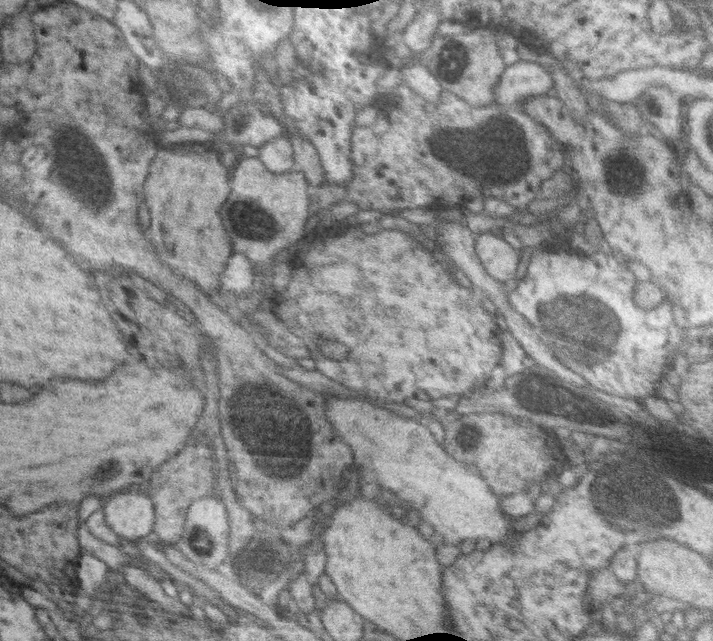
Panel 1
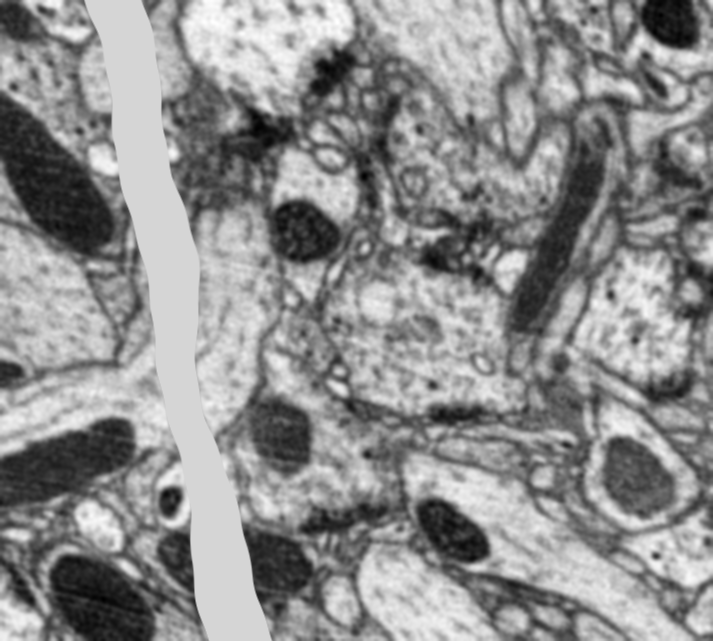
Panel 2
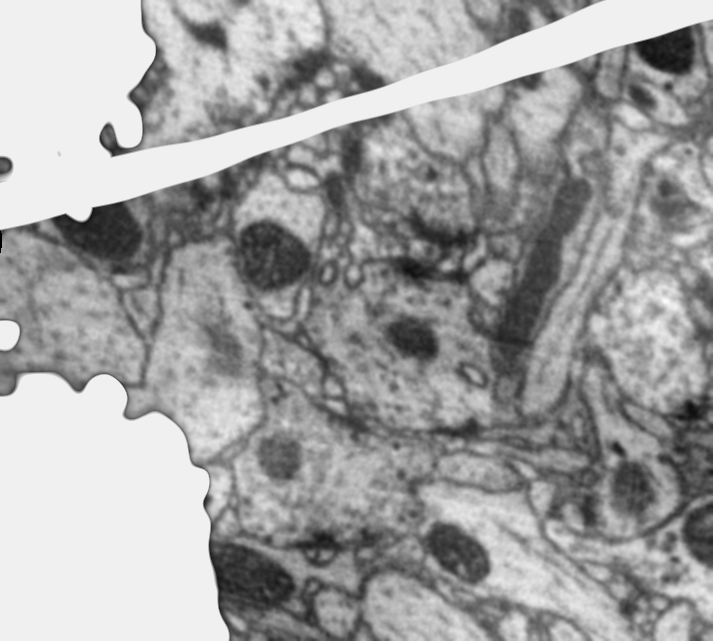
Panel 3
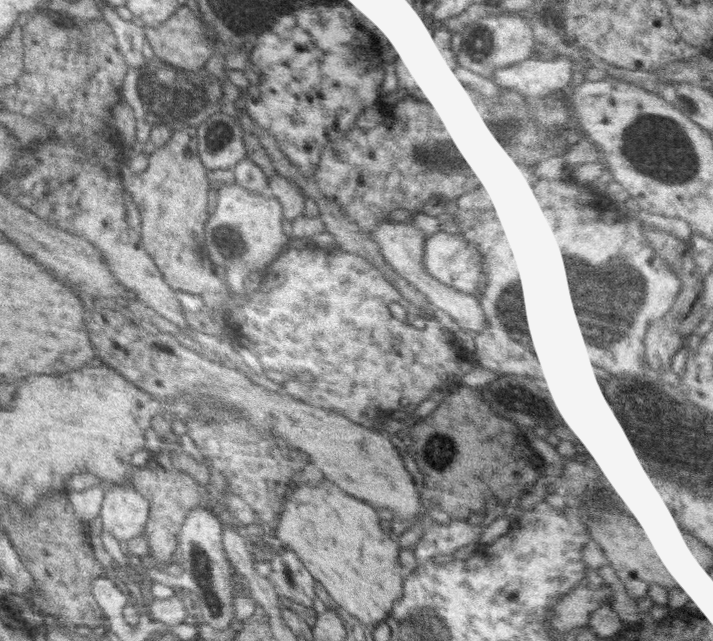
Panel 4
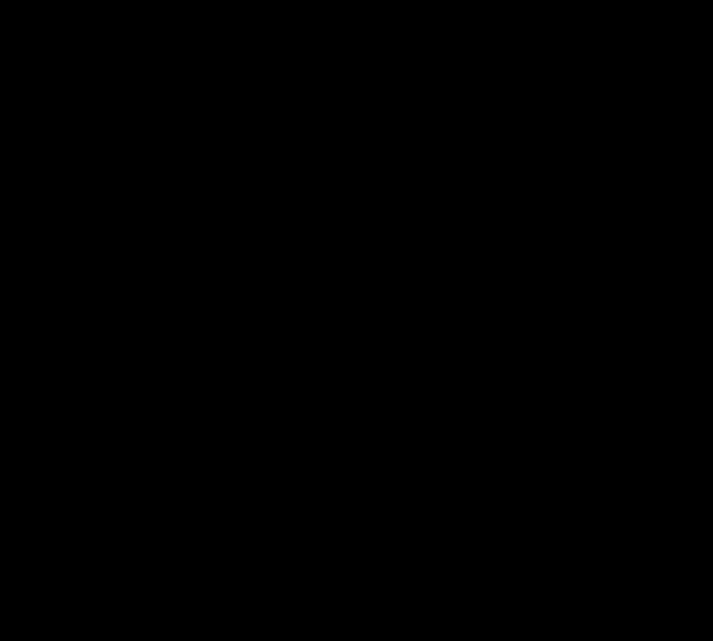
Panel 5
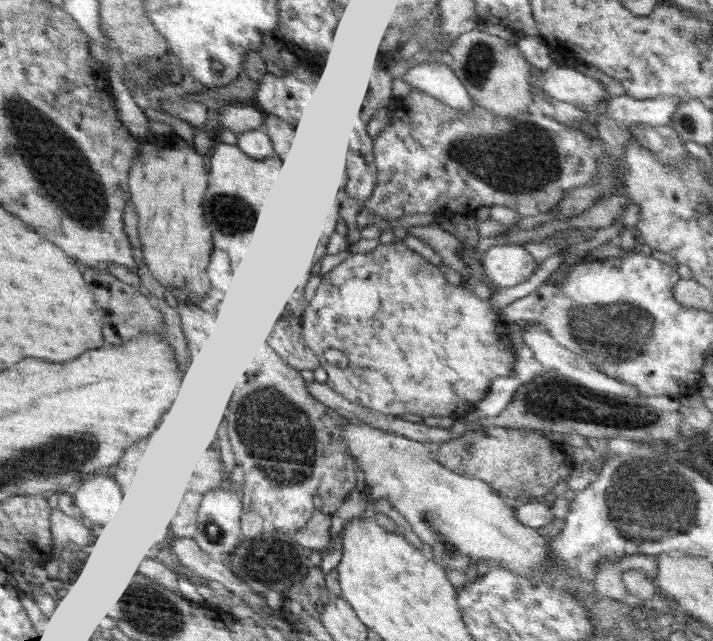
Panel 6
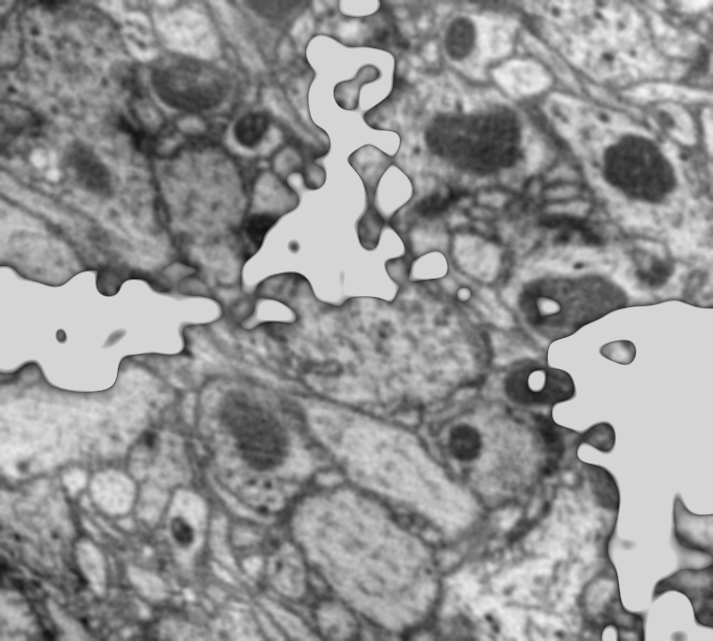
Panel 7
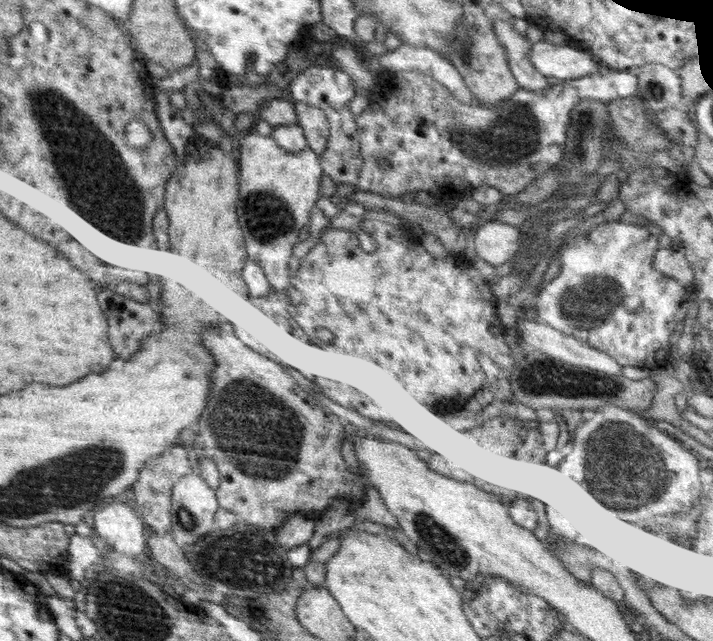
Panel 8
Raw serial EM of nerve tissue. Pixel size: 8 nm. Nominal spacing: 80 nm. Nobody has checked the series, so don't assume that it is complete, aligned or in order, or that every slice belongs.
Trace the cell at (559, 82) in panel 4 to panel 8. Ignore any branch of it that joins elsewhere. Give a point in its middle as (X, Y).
(565, 63)

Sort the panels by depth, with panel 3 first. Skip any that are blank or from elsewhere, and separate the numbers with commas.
3, 2, 8, 6, 1, 7, 4

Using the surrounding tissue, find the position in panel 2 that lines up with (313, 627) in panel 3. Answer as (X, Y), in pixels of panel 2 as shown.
(325, 611)

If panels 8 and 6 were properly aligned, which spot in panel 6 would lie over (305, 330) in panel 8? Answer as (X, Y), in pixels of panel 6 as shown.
(317, 353)

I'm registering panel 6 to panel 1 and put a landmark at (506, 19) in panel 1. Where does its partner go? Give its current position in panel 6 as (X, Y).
(536, 25)

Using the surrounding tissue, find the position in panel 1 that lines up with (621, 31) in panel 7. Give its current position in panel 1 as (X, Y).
(616, 19)

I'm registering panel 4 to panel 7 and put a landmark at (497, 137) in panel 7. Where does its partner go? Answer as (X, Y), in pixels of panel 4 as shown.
(516, 133)

